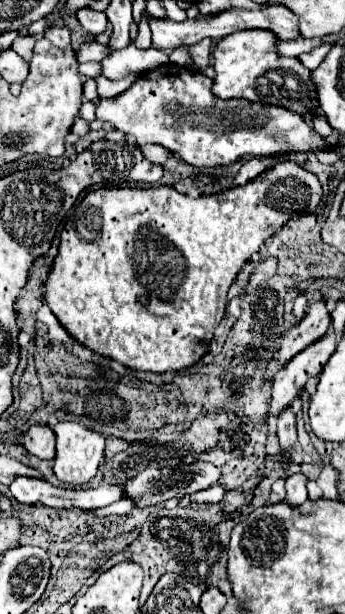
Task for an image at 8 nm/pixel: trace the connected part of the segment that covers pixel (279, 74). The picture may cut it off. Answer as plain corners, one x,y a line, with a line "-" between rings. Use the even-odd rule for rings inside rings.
241,30
221,38
213,50
213,94
217,98
245,98
251,102
265,102
289,108
301,116
309,116
309,110
317,108
315,86
309,78
309,70
301,66
297,58
283,58
275,52
275,34
269,30
-
287,74
293,74
297,82
283,82

